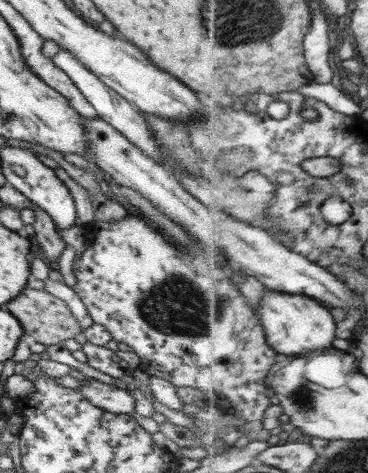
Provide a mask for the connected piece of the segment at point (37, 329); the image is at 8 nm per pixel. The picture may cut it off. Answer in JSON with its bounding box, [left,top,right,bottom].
[6,288,81,345]

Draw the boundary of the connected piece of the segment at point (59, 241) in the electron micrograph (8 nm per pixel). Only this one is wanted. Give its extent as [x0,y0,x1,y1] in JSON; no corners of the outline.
[32,203,66,266]

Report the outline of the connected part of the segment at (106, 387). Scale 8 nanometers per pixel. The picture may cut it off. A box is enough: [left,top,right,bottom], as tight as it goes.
[76,379,136,415]

